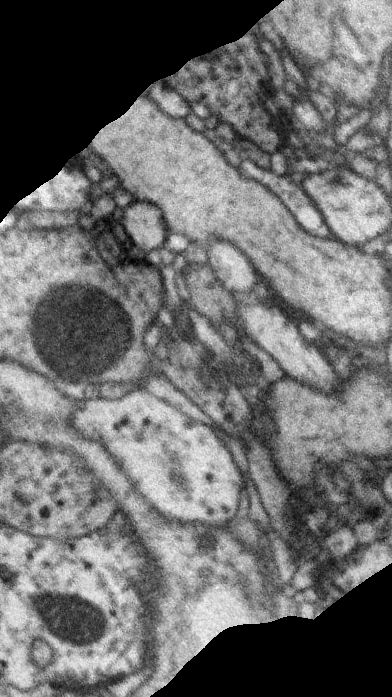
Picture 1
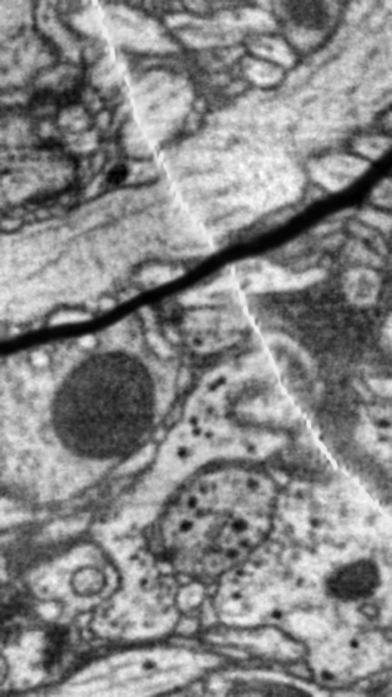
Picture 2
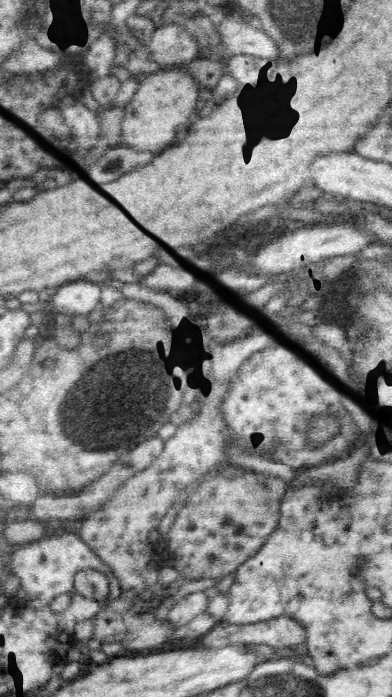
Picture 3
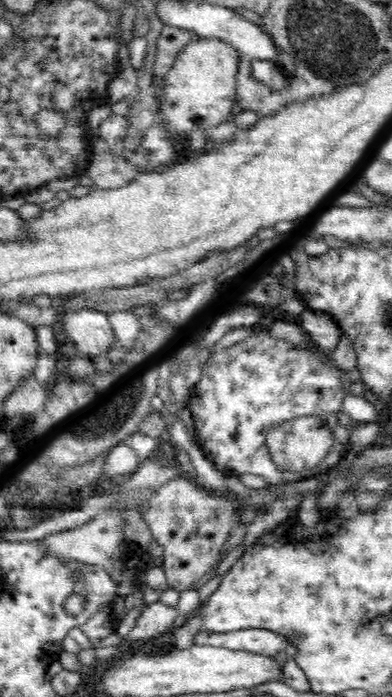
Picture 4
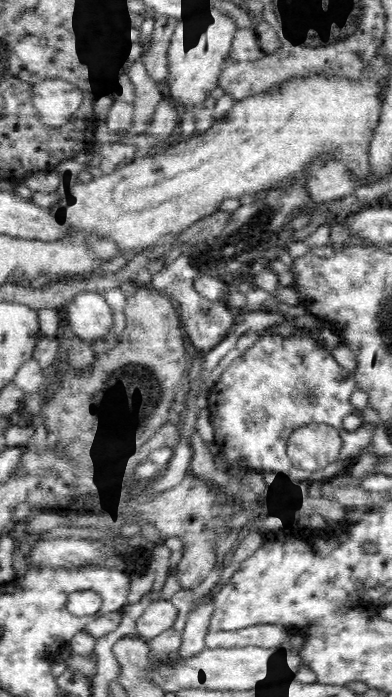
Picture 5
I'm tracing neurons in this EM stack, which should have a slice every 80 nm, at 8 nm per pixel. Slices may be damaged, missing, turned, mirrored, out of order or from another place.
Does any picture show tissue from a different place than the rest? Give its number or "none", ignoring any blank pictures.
none

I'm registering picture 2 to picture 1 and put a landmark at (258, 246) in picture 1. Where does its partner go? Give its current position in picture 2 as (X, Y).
(147, 236)

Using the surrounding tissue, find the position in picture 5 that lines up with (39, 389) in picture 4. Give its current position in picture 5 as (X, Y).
(31, 363)

